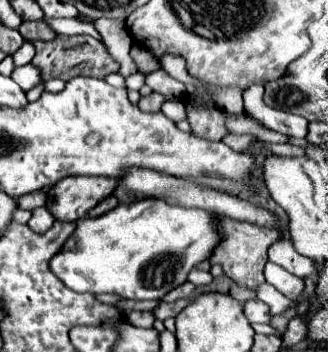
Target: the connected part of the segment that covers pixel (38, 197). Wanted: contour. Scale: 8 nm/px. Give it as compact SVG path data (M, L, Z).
M33 191L33 193L29 193L29 195L21 195L21 197L17 199L17 207L19 207L19 209L29 209L29 211L33 211L33 209L37 209L37 207L43 207L45 201L47 201L47 193L45 193L45 191Z

